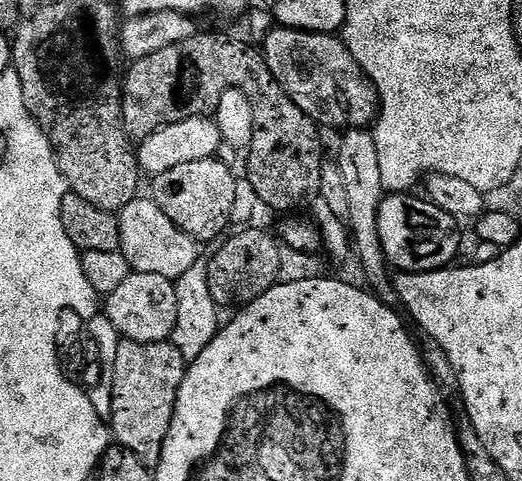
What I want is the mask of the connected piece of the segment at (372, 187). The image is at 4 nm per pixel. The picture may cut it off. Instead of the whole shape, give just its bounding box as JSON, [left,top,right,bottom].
[338,128,394,302]

